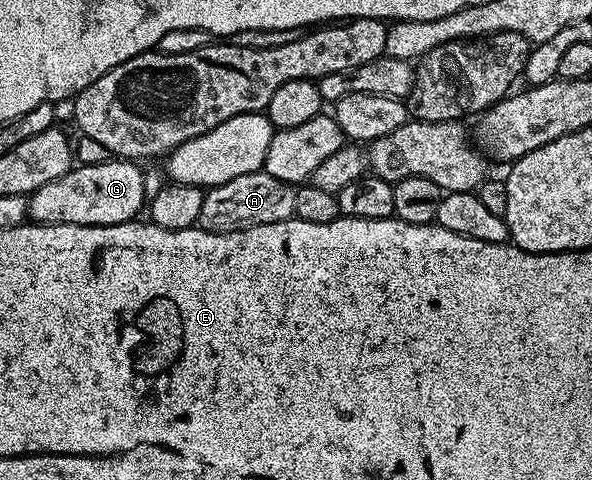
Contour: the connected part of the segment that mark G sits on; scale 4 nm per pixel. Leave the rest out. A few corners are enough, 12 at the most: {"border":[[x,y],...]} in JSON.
{"border":[[132,160],[77,165],[28,198],[33,223],[113,226],[145,209]]}

